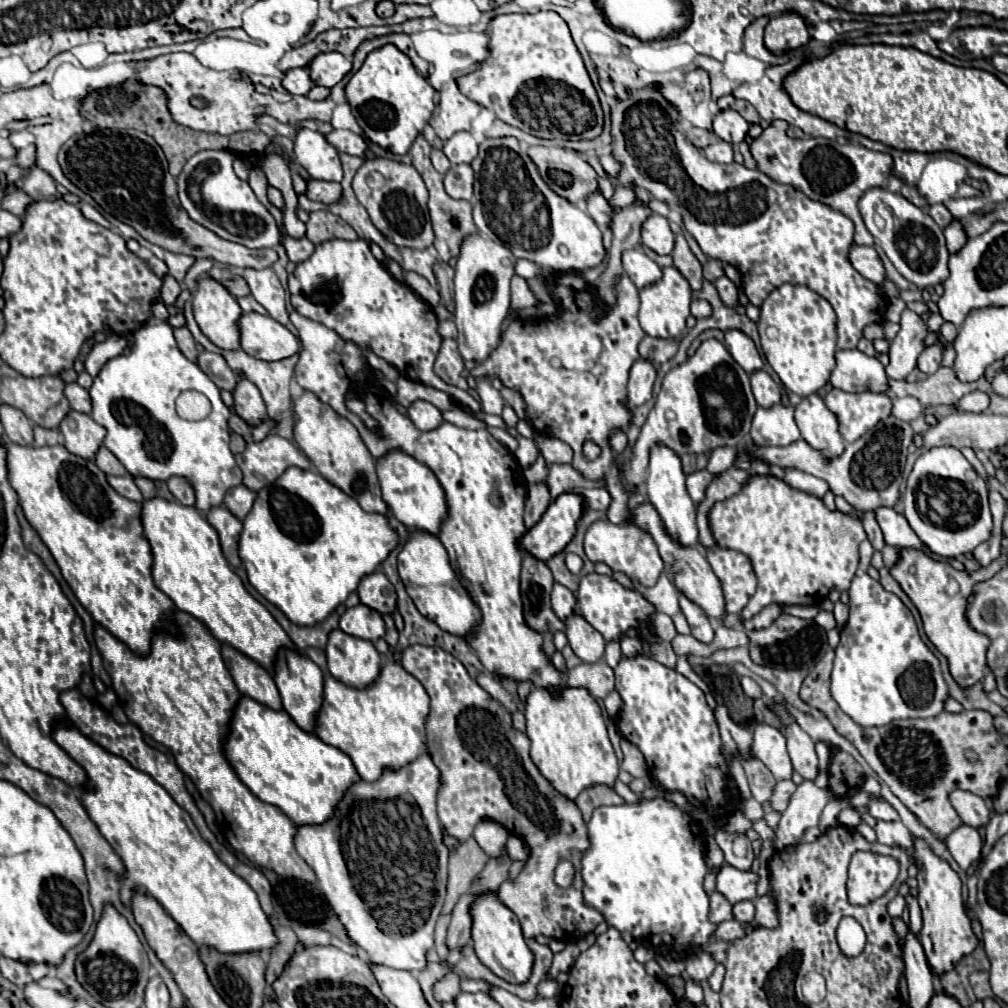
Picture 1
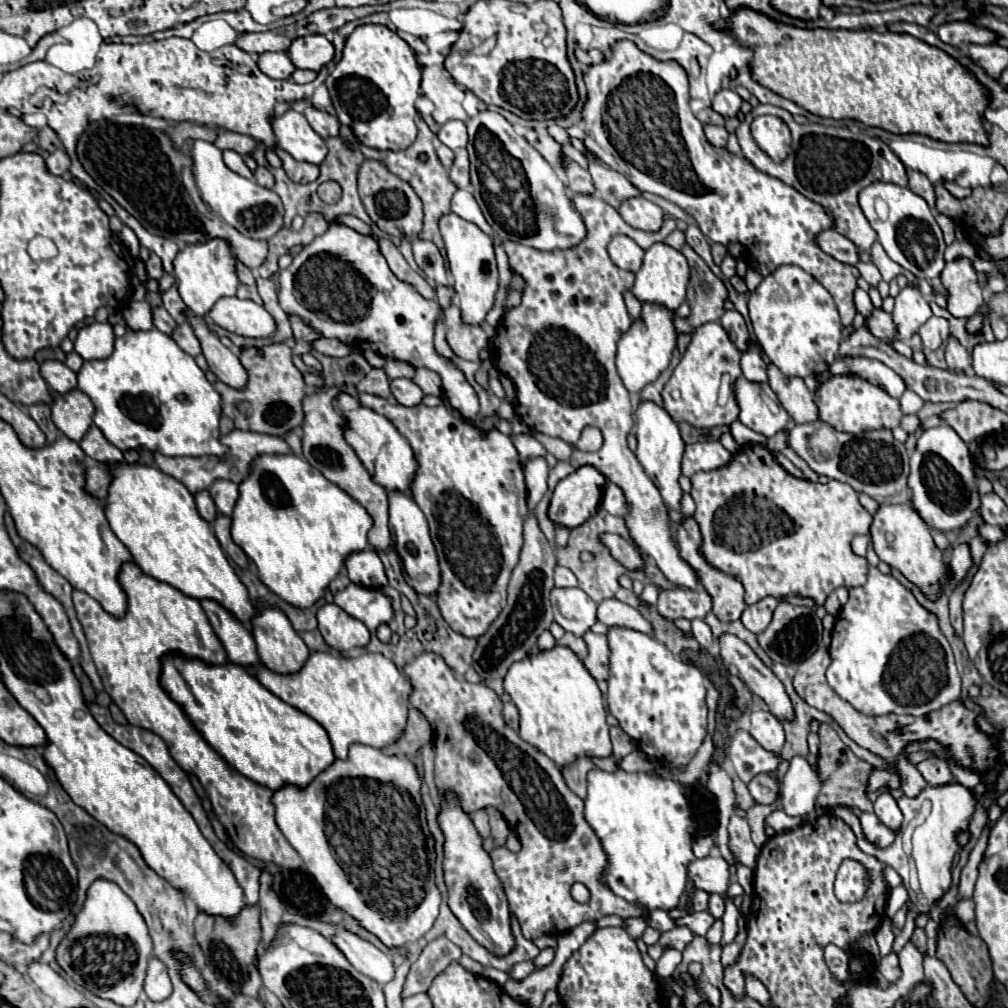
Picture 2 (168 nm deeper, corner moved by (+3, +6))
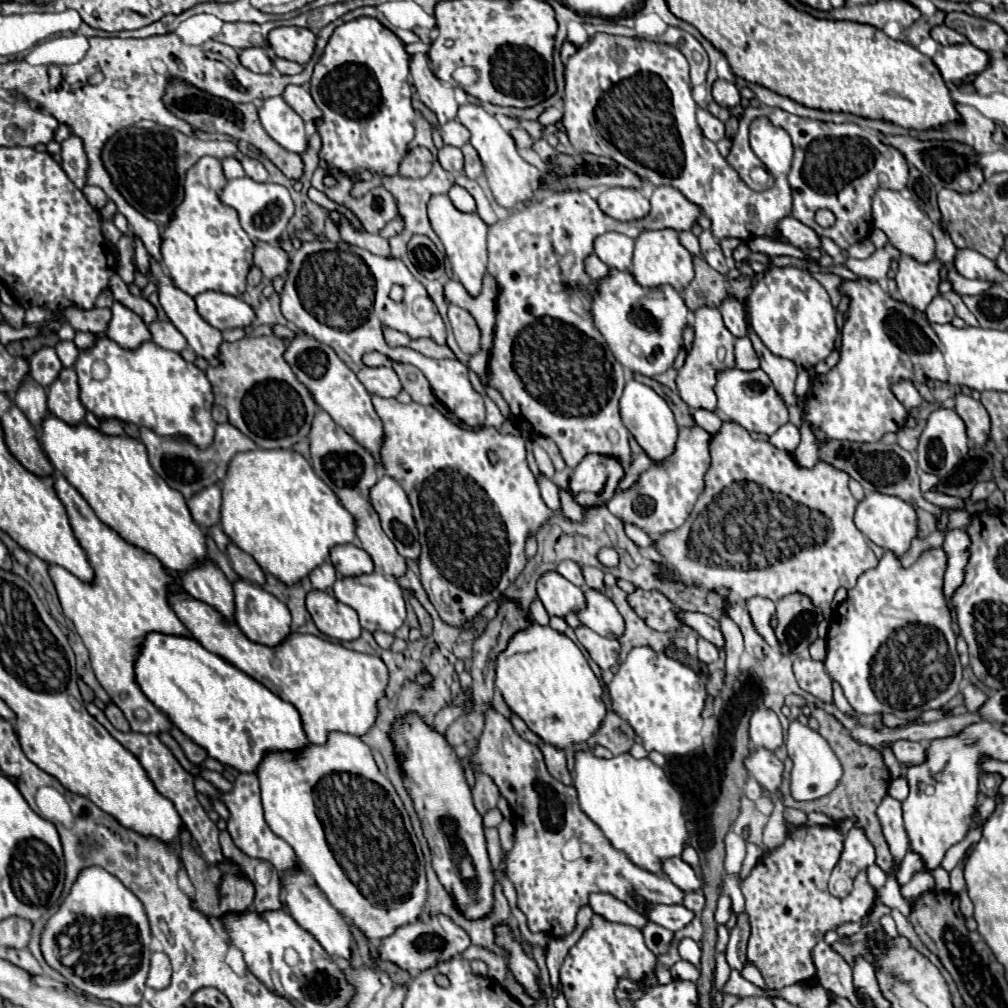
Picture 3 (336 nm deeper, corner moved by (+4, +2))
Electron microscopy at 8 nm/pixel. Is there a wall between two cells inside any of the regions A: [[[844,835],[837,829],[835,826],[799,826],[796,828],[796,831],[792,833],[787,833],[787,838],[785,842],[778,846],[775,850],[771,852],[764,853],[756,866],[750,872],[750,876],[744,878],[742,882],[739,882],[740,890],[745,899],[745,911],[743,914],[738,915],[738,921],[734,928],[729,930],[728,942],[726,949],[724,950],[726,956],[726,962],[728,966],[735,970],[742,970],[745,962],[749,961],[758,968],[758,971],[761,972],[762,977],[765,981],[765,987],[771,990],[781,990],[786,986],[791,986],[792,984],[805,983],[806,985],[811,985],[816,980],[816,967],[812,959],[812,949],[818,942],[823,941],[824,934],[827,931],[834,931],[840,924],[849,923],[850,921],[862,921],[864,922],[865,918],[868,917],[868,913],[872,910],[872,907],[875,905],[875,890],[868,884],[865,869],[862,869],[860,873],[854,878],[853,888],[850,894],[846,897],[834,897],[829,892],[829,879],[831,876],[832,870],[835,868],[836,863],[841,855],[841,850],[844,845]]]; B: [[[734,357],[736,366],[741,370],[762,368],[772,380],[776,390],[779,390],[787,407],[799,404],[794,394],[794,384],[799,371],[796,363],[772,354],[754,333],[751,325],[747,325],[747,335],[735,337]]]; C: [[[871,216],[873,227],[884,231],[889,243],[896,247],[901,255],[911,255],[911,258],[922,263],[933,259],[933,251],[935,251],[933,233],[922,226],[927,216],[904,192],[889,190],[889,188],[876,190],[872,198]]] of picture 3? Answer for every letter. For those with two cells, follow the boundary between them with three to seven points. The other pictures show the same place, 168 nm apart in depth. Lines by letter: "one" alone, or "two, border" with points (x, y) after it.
A: two, border (744, 913), (747, 916), (749, 929), (746, 942), (747, 960)
B: two, border (747, 335), (753, 349), (757, 353), (760, 367)
C: one

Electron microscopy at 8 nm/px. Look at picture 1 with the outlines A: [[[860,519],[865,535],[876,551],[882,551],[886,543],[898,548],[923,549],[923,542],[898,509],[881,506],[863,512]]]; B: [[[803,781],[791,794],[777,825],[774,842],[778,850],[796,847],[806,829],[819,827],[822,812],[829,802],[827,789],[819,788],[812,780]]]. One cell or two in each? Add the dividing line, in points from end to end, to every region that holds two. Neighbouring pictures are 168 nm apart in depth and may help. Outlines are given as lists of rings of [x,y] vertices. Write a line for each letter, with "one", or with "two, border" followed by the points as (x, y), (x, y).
A: two, border (873, 510), (883, 538), (887, 542)
B: one

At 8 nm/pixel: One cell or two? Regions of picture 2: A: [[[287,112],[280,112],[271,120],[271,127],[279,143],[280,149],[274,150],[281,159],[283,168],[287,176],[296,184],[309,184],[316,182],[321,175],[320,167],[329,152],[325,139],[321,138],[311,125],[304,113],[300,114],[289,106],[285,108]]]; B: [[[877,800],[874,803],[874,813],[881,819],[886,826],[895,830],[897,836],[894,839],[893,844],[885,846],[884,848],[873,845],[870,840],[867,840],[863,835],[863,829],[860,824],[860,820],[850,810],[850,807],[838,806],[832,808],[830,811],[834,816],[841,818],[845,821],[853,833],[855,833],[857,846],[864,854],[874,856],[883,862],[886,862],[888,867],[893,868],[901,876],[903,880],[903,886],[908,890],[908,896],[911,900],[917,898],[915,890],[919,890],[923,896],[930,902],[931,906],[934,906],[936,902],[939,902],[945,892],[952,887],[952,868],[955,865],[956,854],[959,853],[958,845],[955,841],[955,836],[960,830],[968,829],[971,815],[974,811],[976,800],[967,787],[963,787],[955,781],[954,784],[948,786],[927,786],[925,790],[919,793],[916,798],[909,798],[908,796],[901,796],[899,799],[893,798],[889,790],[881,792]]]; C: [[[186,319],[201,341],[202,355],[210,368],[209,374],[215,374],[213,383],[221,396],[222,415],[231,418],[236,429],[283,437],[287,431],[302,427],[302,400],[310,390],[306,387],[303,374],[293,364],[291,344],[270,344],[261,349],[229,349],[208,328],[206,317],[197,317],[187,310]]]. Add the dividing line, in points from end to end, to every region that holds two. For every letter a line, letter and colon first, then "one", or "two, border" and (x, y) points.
A: two, border (280, 149), (284, 149), (298, 160), (313, 163), (319, 167)
B: two, border (896, 800), (896, 804), (901, 812), (901, 823), (897, 833)
C: two, border (237, 350), (238, 359), (248, 373), (244, 387), (234, 389), (220, 380), (215, 380)

